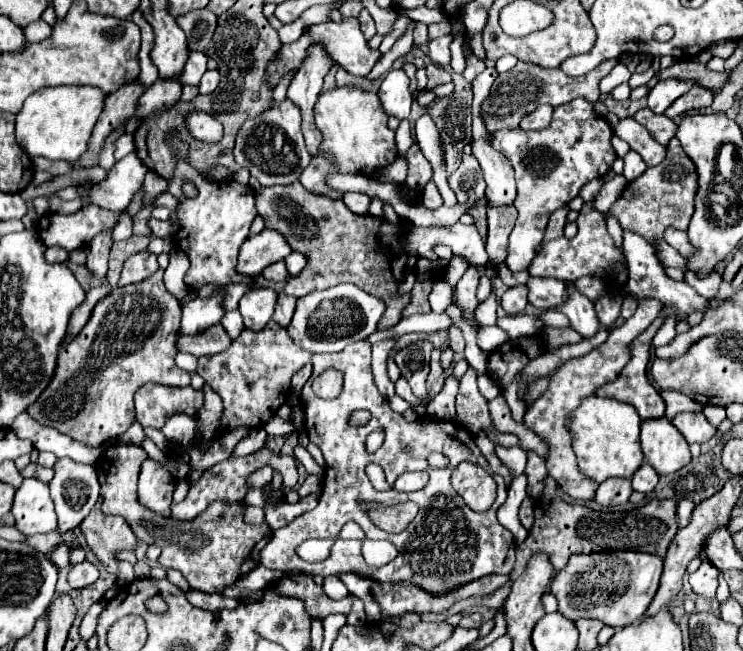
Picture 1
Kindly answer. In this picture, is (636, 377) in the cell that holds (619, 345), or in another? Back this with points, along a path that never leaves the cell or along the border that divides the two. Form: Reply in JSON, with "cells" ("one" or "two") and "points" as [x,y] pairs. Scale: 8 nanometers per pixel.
{"cells":"two","points":[[608,383],[616,381],[621,371],[627,366],[627,363],[630,363],[630,344],[643,331]]}

